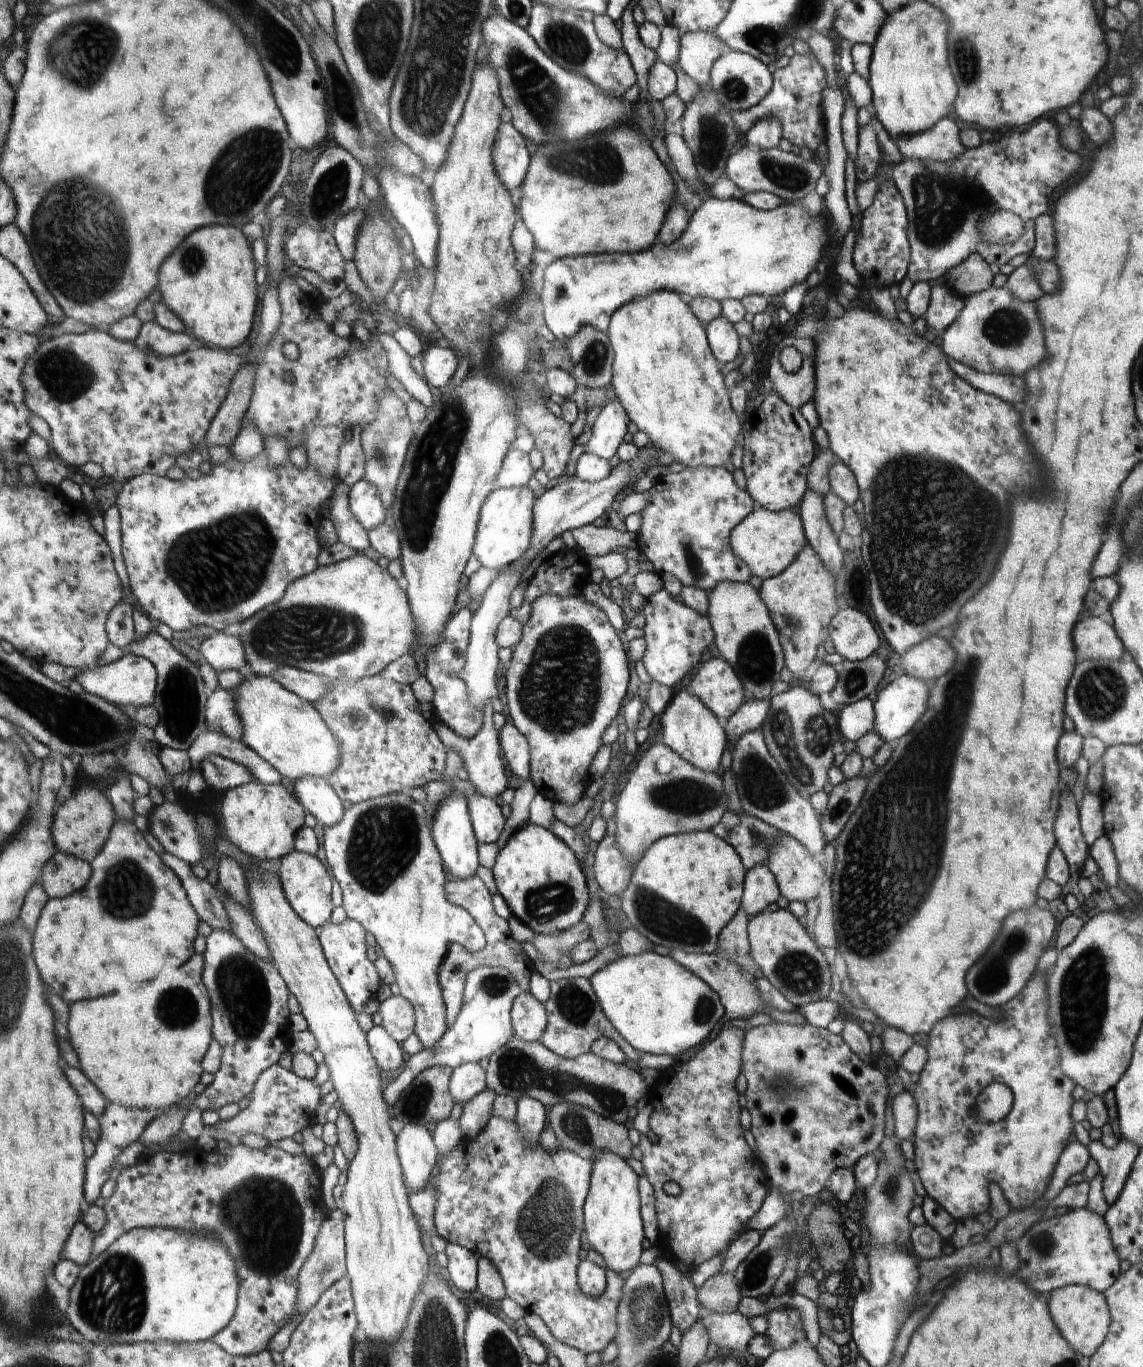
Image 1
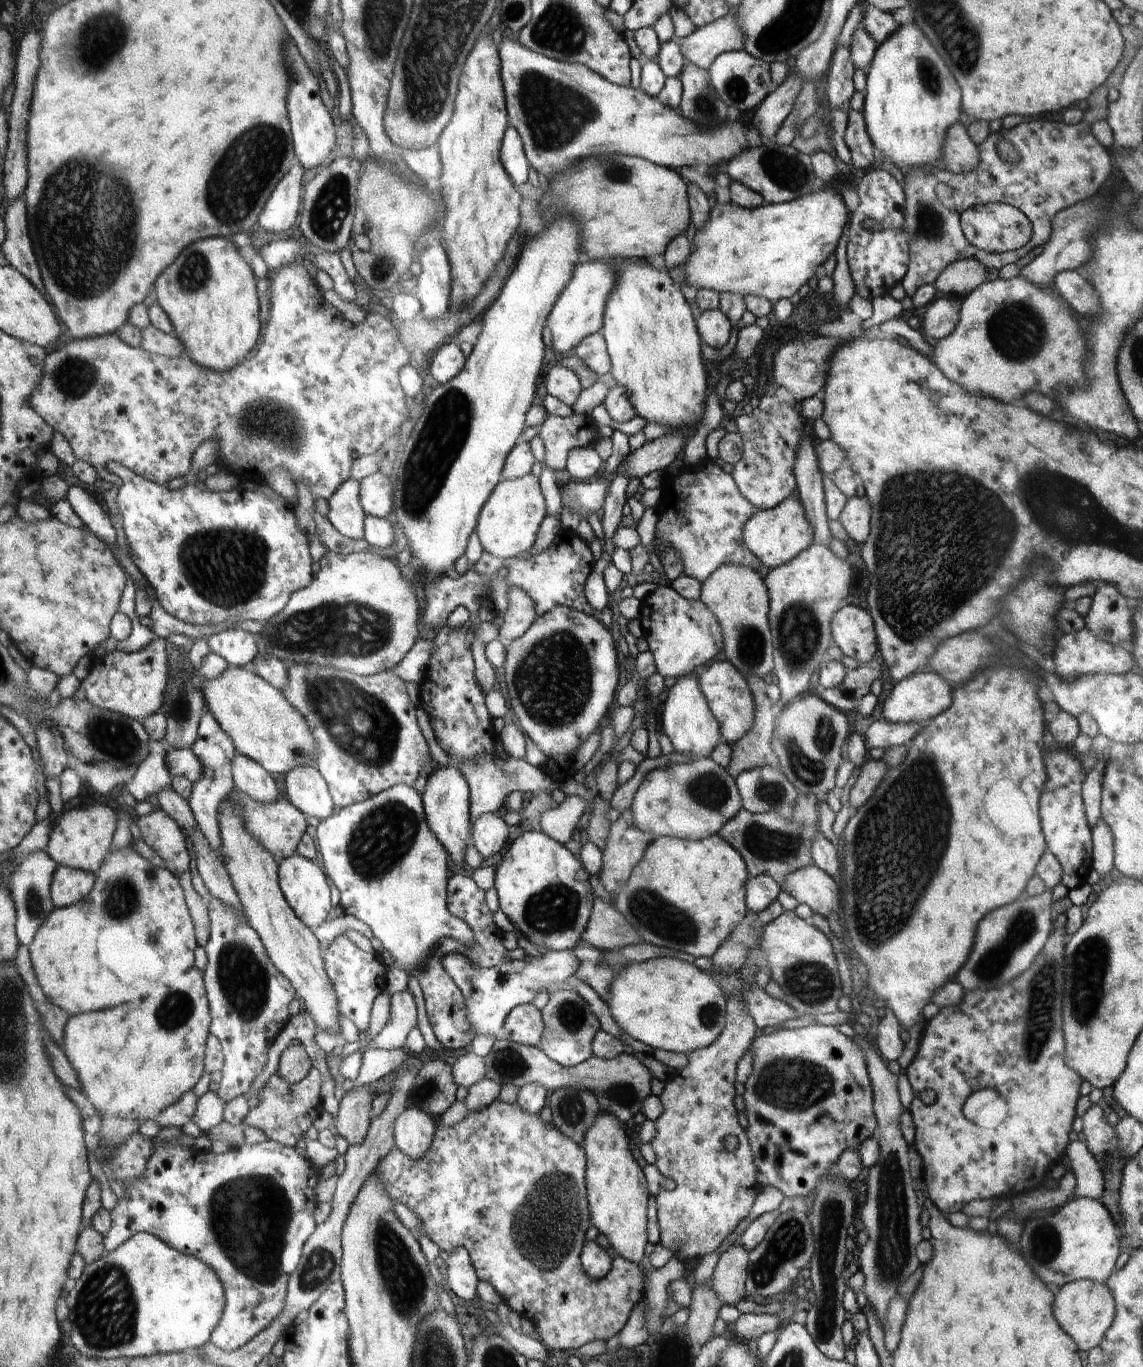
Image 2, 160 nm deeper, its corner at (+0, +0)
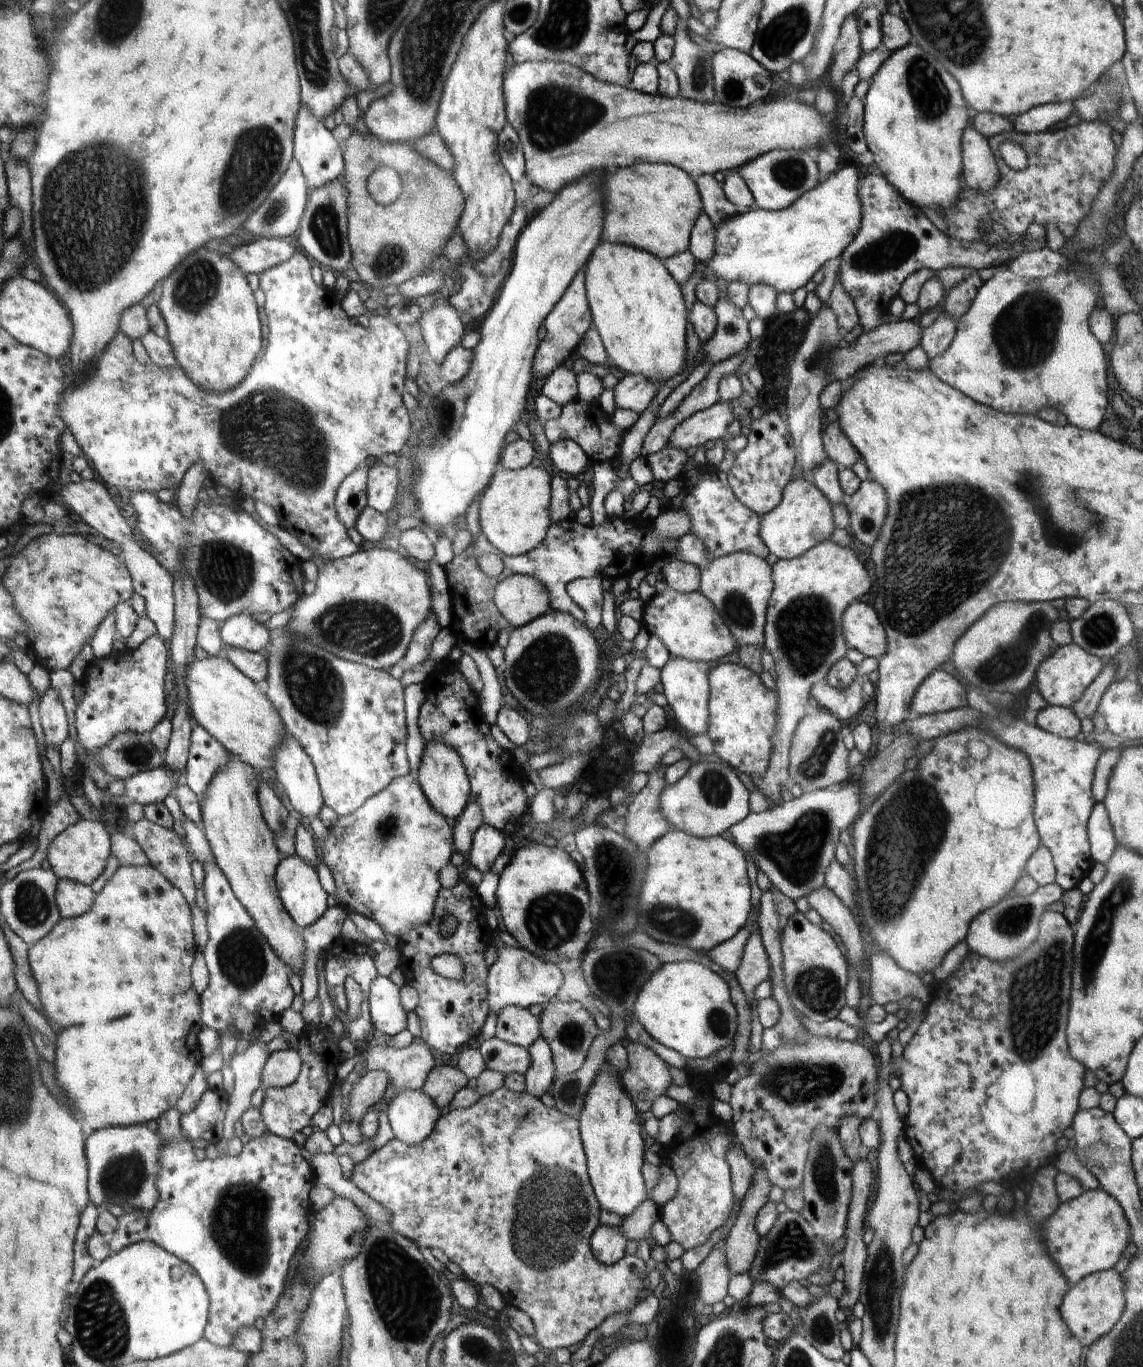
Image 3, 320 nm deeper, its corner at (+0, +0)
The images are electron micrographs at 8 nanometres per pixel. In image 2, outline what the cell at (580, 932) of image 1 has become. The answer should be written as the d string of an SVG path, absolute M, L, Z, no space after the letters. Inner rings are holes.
M596 895L596 908L592 911L583 939L599 951L619 951L628 944L642 942L639 932L624 915Z

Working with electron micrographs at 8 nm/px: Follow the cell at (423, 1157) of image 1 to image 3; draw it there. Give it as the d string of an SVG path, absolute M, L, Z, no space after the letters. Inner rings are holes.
M402 1090L388 1104L387 1120L394 1139L418 1146L435 1131L442 1118L435 1102L420 1090Z

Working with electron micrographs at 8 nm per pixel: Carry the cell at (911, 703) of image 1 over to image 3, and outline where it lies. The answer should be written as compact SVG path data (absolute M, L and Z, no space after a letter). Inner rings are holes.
M940 670L933 671L931 676L920 684L910 710L914 716L932 715L948 712L960 706L968 706L964 686L954 678L954 675Z

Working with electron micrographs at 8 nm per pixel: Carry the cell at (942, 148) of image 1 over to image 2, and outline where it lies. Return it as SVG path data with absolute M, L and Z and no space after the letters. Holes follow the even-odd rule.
M958 122L947 132L945 156L940 162L950 173L969 173L981 162L980 148L969 135L968 128Z

